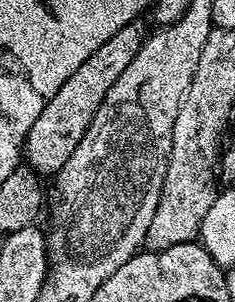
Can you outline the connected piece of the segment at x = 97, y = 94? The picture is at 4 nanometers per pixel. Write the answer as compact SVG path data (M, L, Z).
M142 20L130 22L120 28L120 32L112 36L112 40L104 40L104 44L100 44L100 48L96 48L96 52L92 52L92 56L88 56L88 60L84 60L84 64L80 64L80 68L76 68L76 72L72 72L68 80L64 80L60 92L56 92L56 96L52 96L52 100L44 104L44 112L36 116L36 124L32 124L26 134L24 147L25 161L40 176L54 176L60 168L64 168L68 156L72 156L72 151L76 149L76 144L80 144L80 136L88 132L88 124L92 124L96 108L104 104L108 88L112 88L112 84L120 80L124 68L132 64L136 52L140 52L146 42L148 29L146 30L144 23Z

